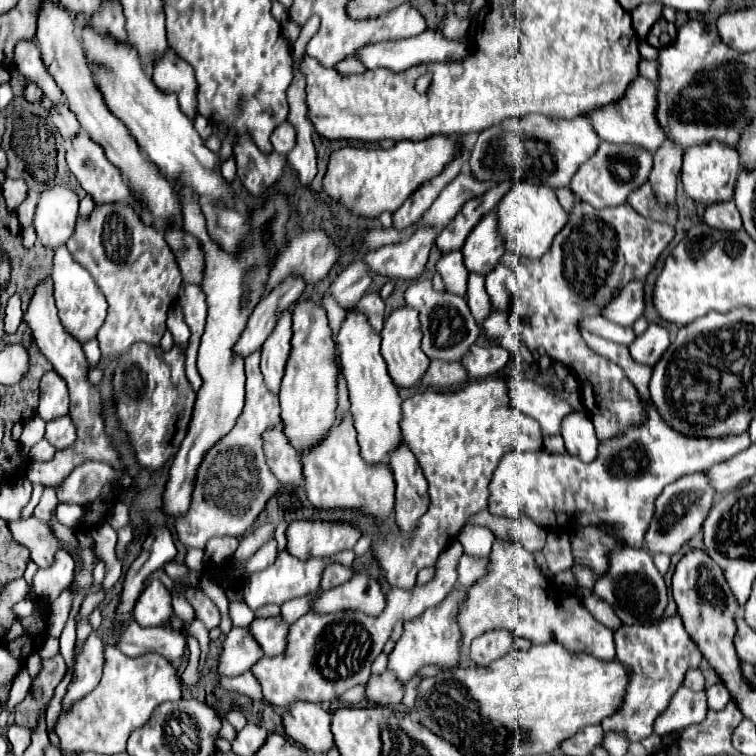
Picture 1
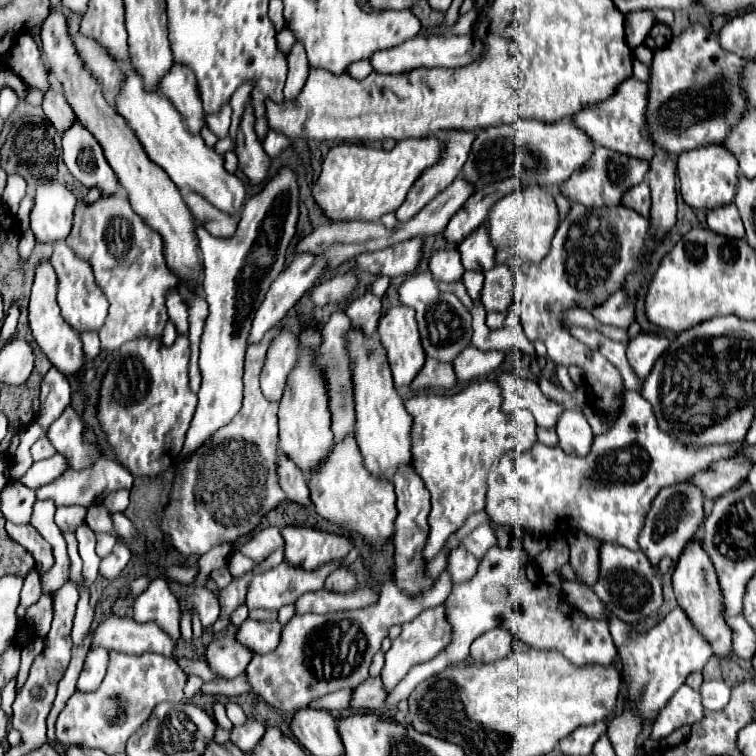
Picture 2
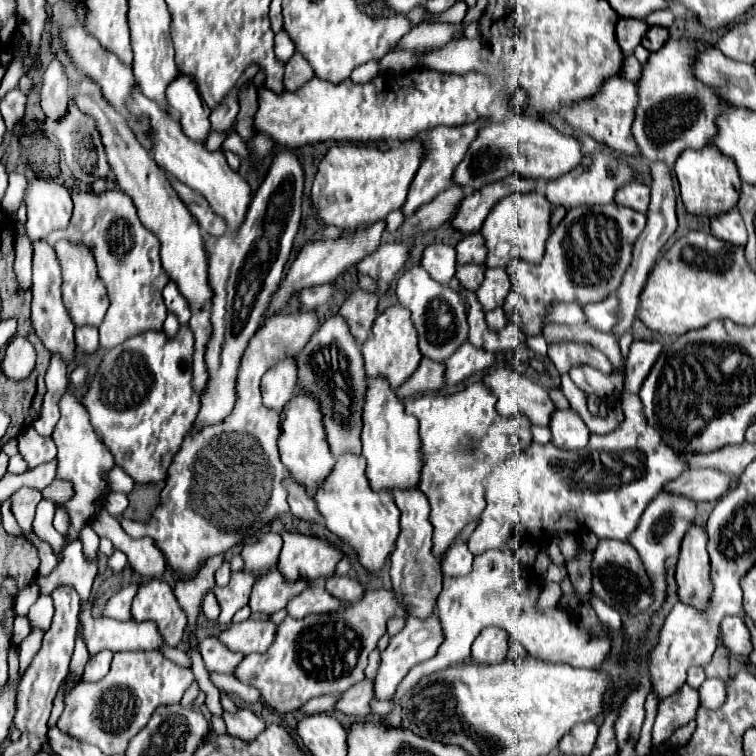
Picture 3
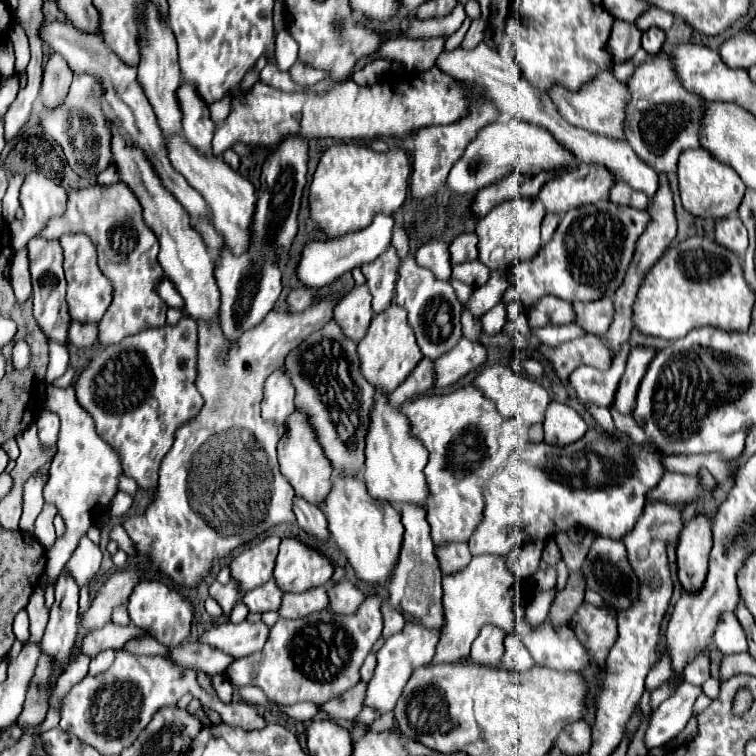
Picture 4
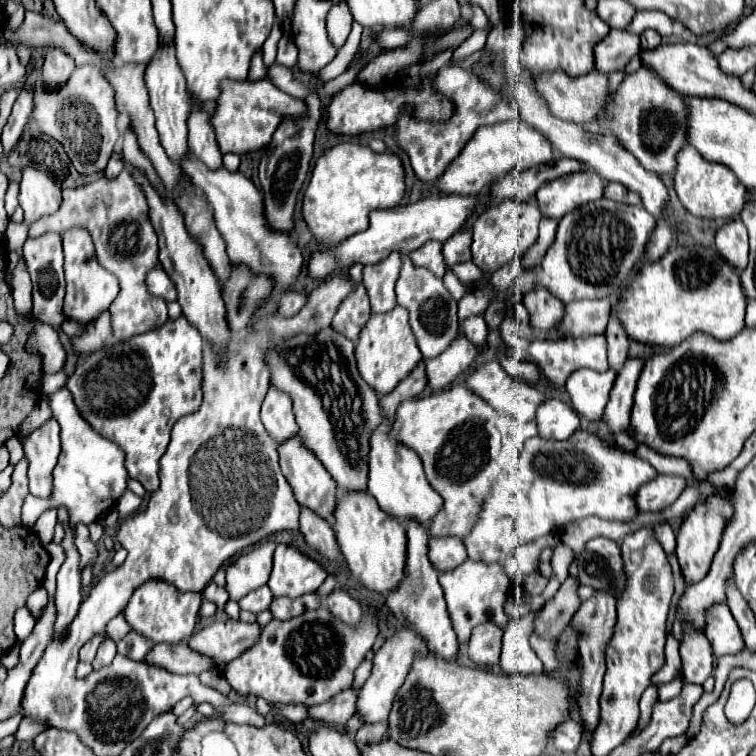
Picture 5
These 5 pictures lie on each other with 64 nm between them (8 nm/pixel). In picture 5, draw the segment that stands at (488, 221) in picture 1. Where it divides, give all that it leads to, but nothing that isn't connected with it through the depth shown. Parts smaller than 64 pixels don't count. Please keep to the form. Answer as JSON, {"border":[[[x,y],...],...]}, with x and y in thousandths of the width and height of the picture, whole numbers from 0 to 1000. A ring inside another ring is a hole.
{"border":[[[603,307],[593,320],[587,320],[587,344],[593,352],[624,344],[624,310],[622,307]]]}

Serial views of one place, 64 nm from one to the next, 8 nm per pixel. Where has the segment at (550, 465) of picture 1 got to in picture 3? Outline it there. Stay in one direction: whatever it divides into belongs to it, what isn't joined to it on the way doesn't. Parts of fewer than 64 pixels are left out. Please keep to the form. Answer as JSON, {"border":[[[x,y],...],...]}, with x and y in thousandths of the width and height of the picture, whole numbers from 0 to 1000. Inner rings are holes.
{"border":[[[825,519],[821,522],[820,537],[824,542],[827,554],[823,561],[812,570],[800,575],[783,575],[788,578],[788,589],[804,589],[811,591],[819,585],[819,595],[847,595],[849,603],[854,603],[852,608],[852,627],[847,627],[847,632],[841,638],[833,640],[823,640],[815,648],[767,648],[762,643],[757,643],[757,622],[759,622],[761,611],[765,606],[753,607],[738,598],[738,591],[730,586],[714,589],[705,587],[698,590],[693,598],[683,598],[673,602],[667,611],[661,611],[651,627],[643,635],[643,672],[638,677],[635,693],[632,698],[624,704],[622,709],[622,730],[627,735],[638,733],[640,728],[651,728],[651,725],[669,725],[672,714],[677,709],[683,709],[683,704],[696,704],[701,709],[717,709],[722,704],[741,706],[741,704],[759,704],[767,696],[775,696],[780,704],[786,704],[794,714],[796,712],[810,712],[810,714],[823,714],[831,717],[833,706],[841,701],[849,677],[854,675],[854,669],[862,664],[862,659],[892,632],[897,632],[905,622],[910,622],[910,606],[905,606],[907,601],[892,595],[889,590],[884,590],[884,585],[873,577],[873,571],[857,561],[852,545],[849,545],[849,532],[844,526],[844,521],[836,519]]]}

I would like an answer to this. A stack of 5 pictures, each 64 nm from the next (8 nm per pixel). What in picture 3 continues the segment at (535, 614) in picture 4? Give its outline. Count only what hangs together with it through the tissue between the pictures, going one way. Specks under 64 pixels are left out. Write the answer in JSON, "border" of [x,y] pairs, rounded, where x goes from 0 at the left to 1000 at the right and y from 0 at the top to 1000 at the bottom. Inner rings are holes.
{"border":[[[722,770],[717,786],[714,786],[714,804],[725,804],[725,802],[733,802],[738,799],[743,788],[743,780],[741,780],[741,772],[738,770]]]}

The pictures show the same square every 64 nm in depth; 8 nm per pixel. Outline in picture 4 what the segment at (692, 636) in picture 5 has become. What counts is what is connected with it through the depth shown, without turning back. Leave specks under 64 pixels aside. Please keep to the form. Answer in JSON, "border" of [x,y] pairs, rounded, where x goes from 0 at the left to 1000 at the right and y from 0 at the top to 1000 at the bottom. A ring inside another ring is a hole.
{"border":[[[934,860],[905,884],[905,899],[918,907],[929,907],[937,897],[939,897],[939,886],[937,886],[937,860]]]}

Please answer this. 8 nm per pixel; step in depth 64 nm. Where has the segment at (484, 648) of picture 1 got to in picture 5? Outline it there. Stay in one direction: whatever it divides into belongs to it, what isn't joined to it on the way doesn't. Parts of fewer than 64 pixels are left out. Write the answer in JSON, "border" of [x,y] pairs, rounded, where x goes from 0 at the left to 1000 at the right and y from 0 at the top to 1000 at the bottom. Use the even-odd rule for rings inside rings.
{"border":[[[651,823],[630,828],[624,833],[624,844],[619,849],[619,868],[632,881],[653,881],[661,873],[664,862],[664,841],[667,833],[653,828]]]}

